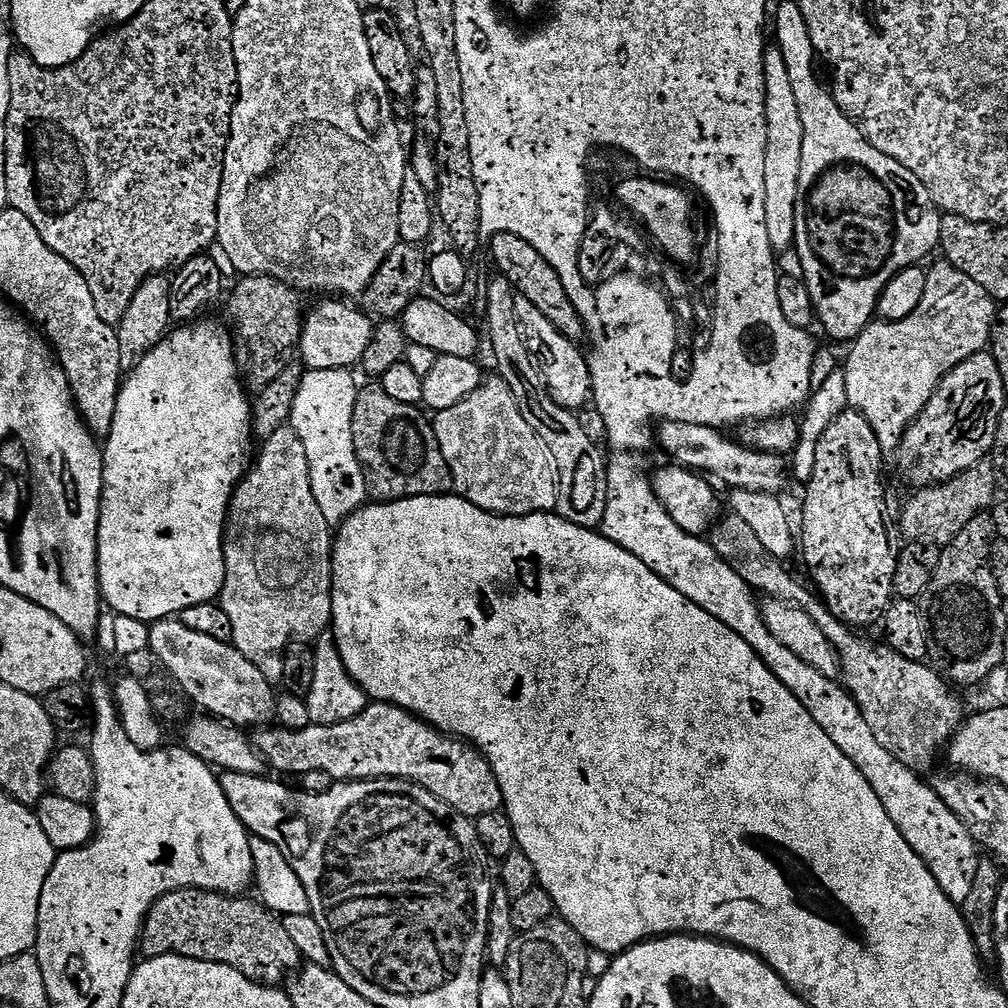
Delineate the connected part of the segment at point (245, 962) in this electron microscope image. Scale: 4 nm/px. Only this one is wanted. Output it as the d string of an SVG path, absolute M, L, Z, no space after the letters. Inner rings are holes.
M183 888L168 892L148 912L140 932L139 951L145 957L174 954L182 958L198 958L198 962L225 964L256 984L280 986L301 967L302 957L294 946L283 919L266 908L259 899L247 900L244 894L225 896L223 892L207 892L201 888Z

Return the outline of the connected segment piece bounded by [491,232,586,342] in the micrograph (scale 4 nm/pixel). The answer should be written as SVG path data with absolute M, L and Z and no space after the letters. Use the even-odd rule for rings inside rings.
M498 232L491 238L492 260L497 268L495 271L507 278L519 295L530 298L530 302L534 302L534 306L538 306L538 310L542 310L542 314L546 314L546 318L558 326L567 340L583 341L586 336L584 319L578 314L574 302L570 302L570 294L566 294L566 286L562 286L558 270L554 270L554 266L550 266L550 262L546 262L546 258L542 258L534 246L530 246L530 242L518 238L518 234Z

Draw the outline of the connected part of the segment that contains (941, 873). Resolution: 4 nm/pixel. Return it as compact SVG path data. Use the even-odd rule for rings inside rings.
M616 452L610 456L607 465L608 501L606 502L606 514L599 527L602 535L610 538L610 542L630 550L630 554L642 558L642 562L646 562L650 566L650 570L654 570L654 574L658 574L658 578L670 582L670 586L674 586L674 590L678 590L678 594L686 594L686 598L690 598L690 602L702 606L702 610L706 610L706 614L714 614L714 618L718 618L720 624L730 626L730 630L734 630L734 634L741 636L752 647L754 654L758 654L758 658L762 658L762 662L766 662L766 666L772 671L774 678L778 678L778 682L782 682L782 686L786 686L786 690L790 690L794 694L794 698L798 698L798 702L802 702L802 706L806 706L810 718L814 718L814 722L818 722L818 726L822 726L822 730L826 730L826 734L830 734L830 742L834 742L834 746L838 746L838 750L842 750L842 754L846 754L846 758L850 758L850 762L854 762L854 766L858 766L858 770L862 770L862 778L866 778L866 782L870 782L874 794L878 794L882 806L886 806L886 814L890 814L890 822L894 822L894 826L898 826L902 838L906 838L906 842L910 842L910 850L914 850L914 854L918 854L918 858L922 858L922 862L926 862L930 874L934 874L938 886L942 886L946 895L957 906L963 906L971 888L974 887L974 874L978 870L981 857L976 856L978 845L970 838L966 826L956 817L954 810L950 810L950 806L946 806L946 802L942 802L942 798L938 798L938 794L932 789L932 785L927 779L921 778L914 770L902 766L902 762L898 762L898 758L894 758L894 754L890 754L890 750L885 750L879 744L878 738L874 738L874 730L870 730L866 718L862 718L862 710L857 706L854 697L848 693L847 688L837 683L833 677L823 676L821 672L814 670L814 666L802 662L802 658L798 658L798 654L794 654L782 642L778 642L778 638L774 638L774 634L770 634L770 630L764 625L764 616L760 613L761 601L754 589L746 582L742 582L742 578L738 578L738 574L734 574L731 566L719 560L716 551L710 547L707 539L694 538L690 534L686 534L682 530L682 526L678 526L678 522L674 522L674 518L670 518L666 506L662 506L662 502L656 497L649 473L647 476L636 465L634 453Z

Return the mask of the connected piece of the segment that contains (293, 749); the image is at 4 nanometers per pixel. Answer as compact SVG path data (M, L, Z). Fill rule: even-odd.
M369 703L360 716L337 724L311 724L306 730L290 730L279 726L265 726L255 733L254 747L264 758L269 769L289 772L293 778L305 776L310 770L322 770L330 774L333 782L350 780L409 780L412 784L430 790L446 806L458 814L475 818L482 814L494 814L504 806L502 790L494 770L477 748L460 738L439 732L432 725L393 704Z

